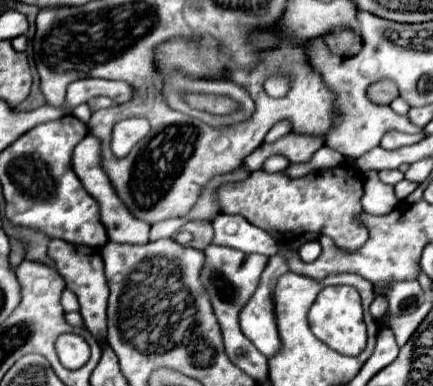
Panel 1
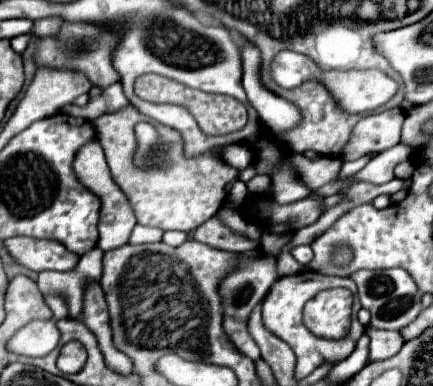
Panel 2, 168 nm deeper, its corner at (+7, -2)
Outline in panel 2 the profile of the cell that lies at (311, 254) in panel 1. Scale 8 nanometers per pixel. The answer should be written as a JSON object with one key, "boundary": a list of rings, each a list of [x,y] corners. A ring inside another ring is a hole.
{"boundary":[[[300,245],[300,247],[292,249],[292,257],[294,257],[300,265],[308,265],[308,263],[310,263],[310,259],[314,257],[314,253],[312,253],[310,245]]]}

